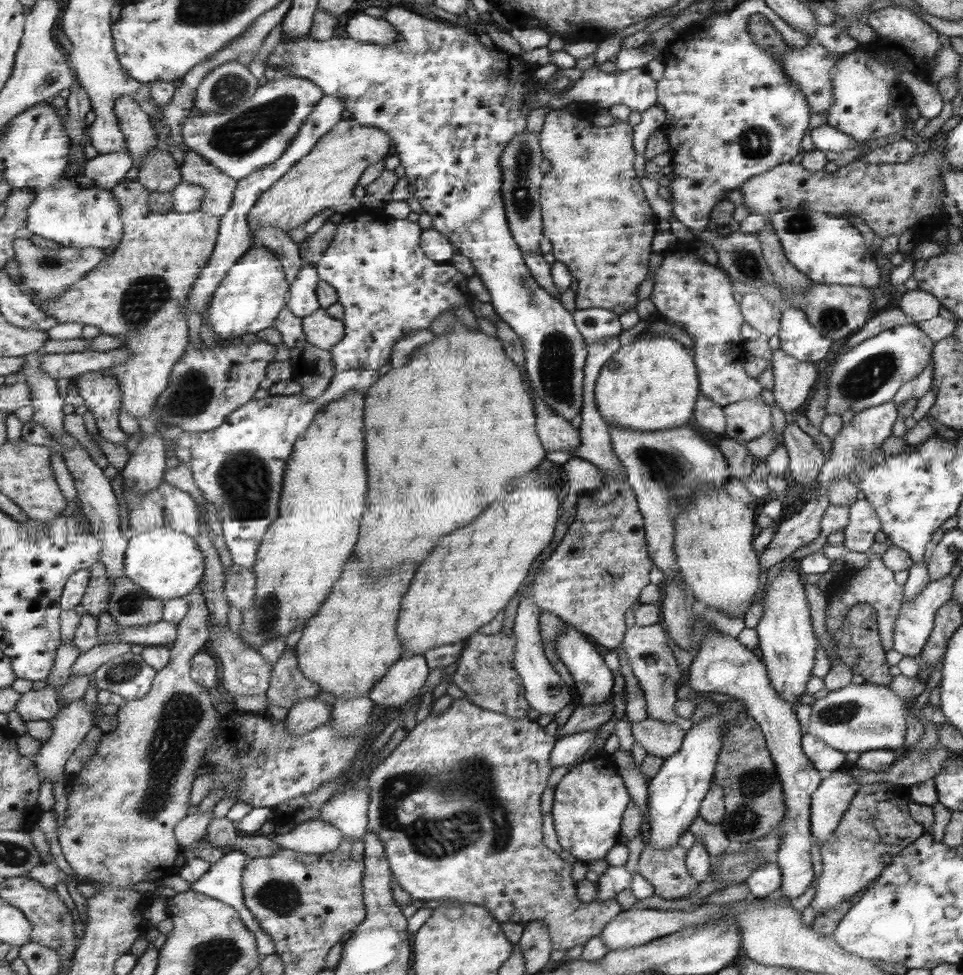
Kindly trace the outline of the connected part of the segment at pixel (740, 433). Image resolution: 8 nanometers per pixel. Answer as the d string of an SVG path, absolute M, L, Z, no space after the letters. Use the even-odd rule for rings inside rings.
M759 396L723 407L725 435L745 444L748 440L765 434L772 427L769 408Z

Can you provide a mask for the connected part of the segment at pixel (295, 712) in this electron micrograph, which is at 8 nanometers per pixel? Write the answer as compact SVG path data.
M315 696L306 698L288 711L285 717L287 728L290 728L290 732L295 736L307 734L328 722L332 716L332 710L333 705L329 707L326 703L315 699Z

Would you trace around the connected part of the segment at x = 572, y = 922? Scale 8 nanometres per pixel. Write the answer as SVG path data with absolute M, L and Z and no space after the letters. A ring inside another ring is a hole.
M464 697L454 699L451 706L439 714L428 714L421 723L409 730L384 761L371 770L367 780L367 831L379 837L379 841L386 848L385 853L389 860L394 885L407 892L411 899L421 902L437 900L481 905L489 910L499 923L515 922L525 926L531 920L539 919L549 929L550 940L555 950L567 951L599 935L606 924L621 912L619 904L615 900L609 900L609 904L581 904L576 892L577 883L574 883L570 877L571 864L564 862L557 853L551 852L541 842L540 797L547 786L548 776L552 770L549 756L555 741L555 736L547 736L543 728L531 722L527 716L523 718L503 716L502 713L482 709Z

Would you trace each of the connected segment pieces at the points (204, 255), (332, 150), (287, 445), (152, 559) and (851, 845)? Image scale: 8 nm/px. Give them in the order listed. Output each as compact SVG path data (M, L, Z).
M125 179L112 191L122 206L122 221L126 228L123 240L111 255L106 256L81 281L71 286L67 293L51 299L49 303L41 304L41 309L49 317L57 318L61 324L81 322L85 326L97 327L103 335L119 335L124 340L121 348L127 348L131 352L131 359L101 372L115 375L120 381L123 408L131 417L152 419L160 396L169 388L175 365L186 356L186 351L190 348L189 326L183 306L189 302L195 282L199 280L199 275L214 253L222 218L203 209L190 213L175 210L165 214L151 212L151 191L138 180Z
M353 118L339 122L331 132L318 140L308 155L296 162L283 178L266 190L249 211L250 232L255 240L253 247L261 246L257 244L256 233L260 224L291 232L330 207L335 212L344 214L360 210L362 201L355 199L353 192L367 167L387 158L391 141L391 137L383 129L363 126Z
M376 369L347 370L337 374L331 381L333 398L308 399L301 395L273 395L261 399L251 399L240 409L227 416L227 421L213 432L195 432L191 434L192 452L190 469L193 471L199 488L205 498L216 509L216 518L221 520L224 540L232 556L232 561L243 568L253 569L258 563L258 550L271 524L279 518L280 502L284 489L284 480L288 461L293 454L296 443L311 427L318 412L334 400L343 398L348 391L356 390L366 394L367 389L378 380Z
M127 508L127 510L128 513L124 513L124 517L128 517L124 518L124 522L127 528L127 532L129 532L128 547L125 555L125 561L126 561L125 570L124 570L125 574L131 580L134 580L136 582L138 588L145 589L149 596L152 596L153 598L165 602L174 598L183 598L184 596L192 594L194 591L198 591L199 586L203 580L204 572L206 571L207 568L207 558L203 554L202 549L199 548L198 541L192 536L187 536L187 532L181 532L181 530L175 530L173 526L157 526L157 528L147 530L147 532L141 532L141 534L137 534L137 526L135 526L135 524L131 524L131 520L129 520L129 508Z
M887 783L865 784L865 786L857 788L847 810L839 819L837 829L833 831L830 839L827 839L820 847L822 871L821 875L813 881L815 894L809 904L815 912L815 916L823 916L833 907L849 900L858 890L867 888L874 879L882 874L882 870L890 864L894 856L897 856L899 852L924 834L923 826L919 825L910 815L911 801L908 793L907 787Z

